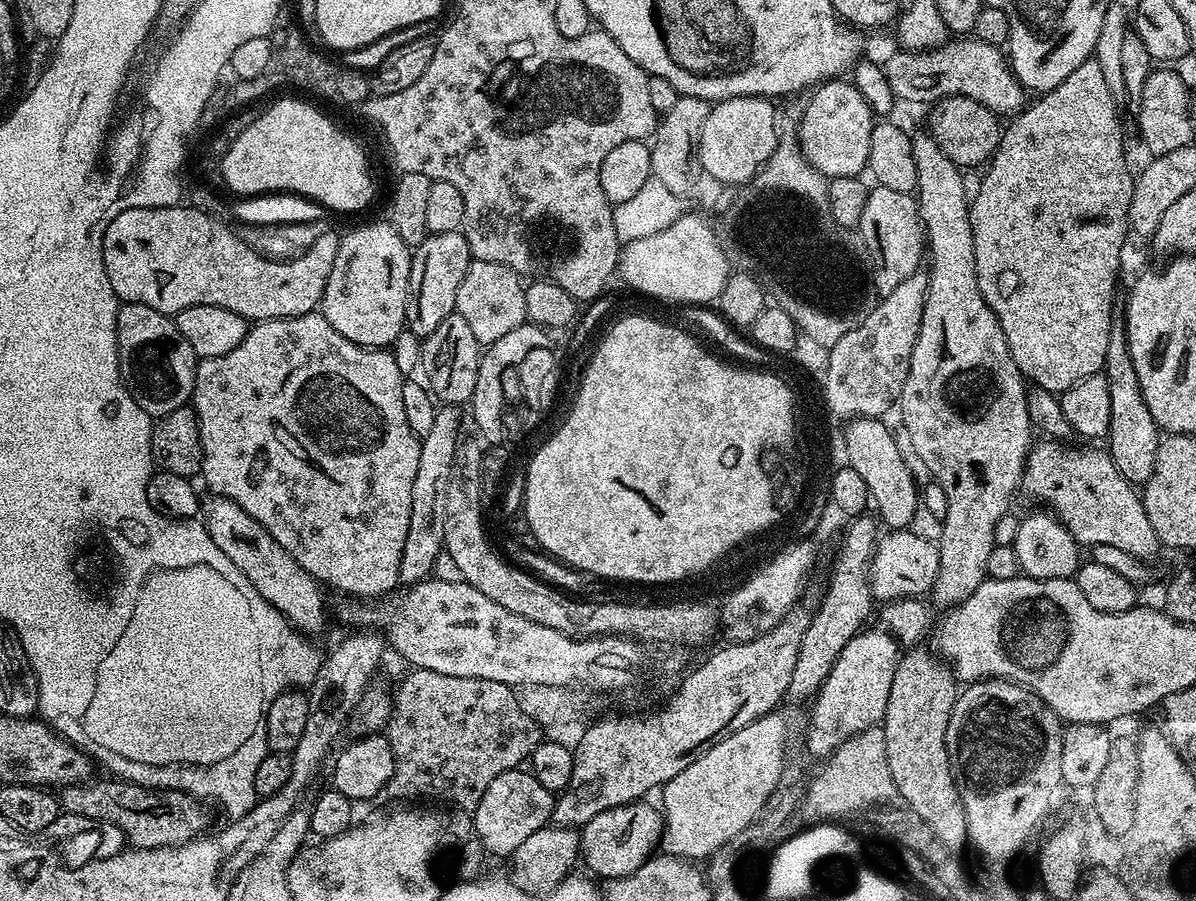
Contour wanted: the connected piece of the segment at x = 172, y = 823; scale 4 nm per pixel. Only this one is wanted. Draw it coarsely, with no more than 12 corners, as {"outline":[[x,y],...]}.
{"outline":[[119,778],[69,784],[63,811],[171,848],[208,824],[205,801]]}

